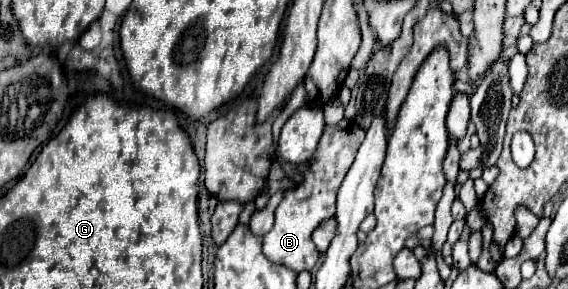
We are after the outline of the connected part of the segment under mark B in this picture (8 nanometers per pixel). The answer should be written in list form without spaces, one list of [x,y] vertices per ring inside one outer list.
[[[343,119],[335,127],[325,127],[325,133],[319,141],[319,147],[311,159],[309,171],[305,173],[305,179],[299,187],[285,191],[283,201],[275,209],[275,225],[265,235],[263,241],[263,253],[273,261],[281,263],[297,273],[311,271],[315,263],[319,261],[319,251],[315,243],[311,241],[311,233],[315,227],[319,227],[321,221],[335,215],[335,197],[343,183],[343,175],[347,175],[351,163],[355,161],[355,151],[359,149],[359,143],[363,143],[365,133],[363,129],[349,119]]]

